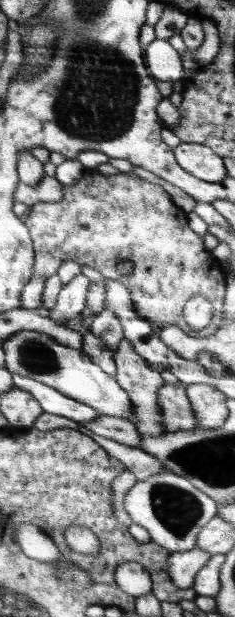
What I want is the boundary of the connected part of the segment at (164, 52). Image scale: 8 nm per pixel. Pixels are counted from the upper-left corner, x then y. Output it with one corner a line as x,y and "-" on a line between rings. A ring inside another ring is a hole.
156,38
144,46
144,49
147,68
150,69
151,76
155,76
156,80
175,83
183,79
181,55
168,40

